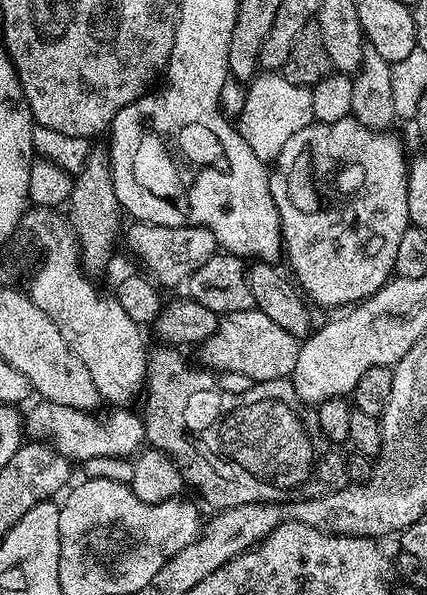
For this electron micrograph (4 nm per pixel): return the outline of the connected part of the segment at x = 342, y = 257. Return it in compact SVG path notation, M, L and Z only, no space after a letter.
M351 115L343 117L341 121L311 123L302 127L297 134L290 136L285 147L282 148L281 153L277 155L274 164L271 166L268 174L268 186L276 208L276 215L280 220L280 234L284 236L282 253L286 261L288 257L288 265L292 268L293 274L291 273L291 276L294 278L295 284L299 286L303 296L309 302L312 300L317 301L320 305L351 307L361 301L365 301L370 295L374 295L393 276L394 254L398 251L398 243L402 240L402 235L410 228L408 208L406 207L410 161L407 156L404 158L403 143L394 134L388 132L392 131L368 129Z

